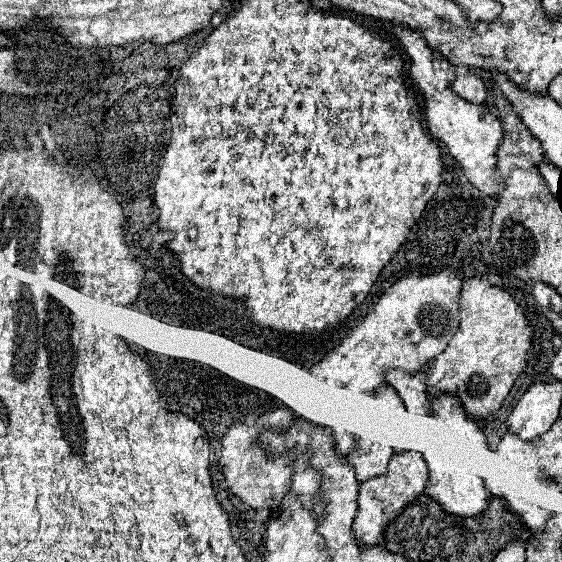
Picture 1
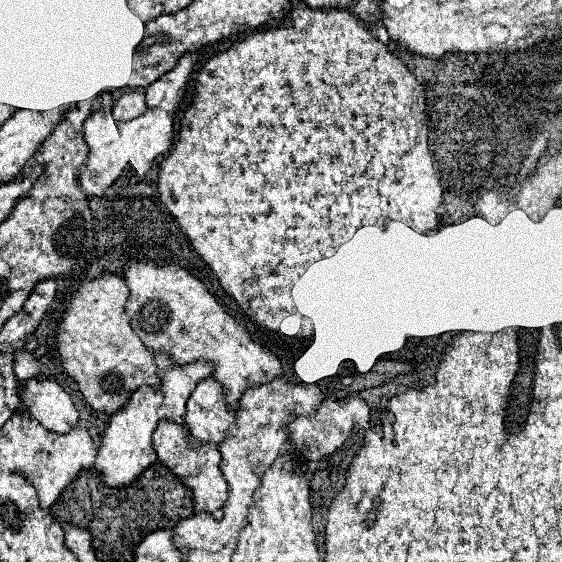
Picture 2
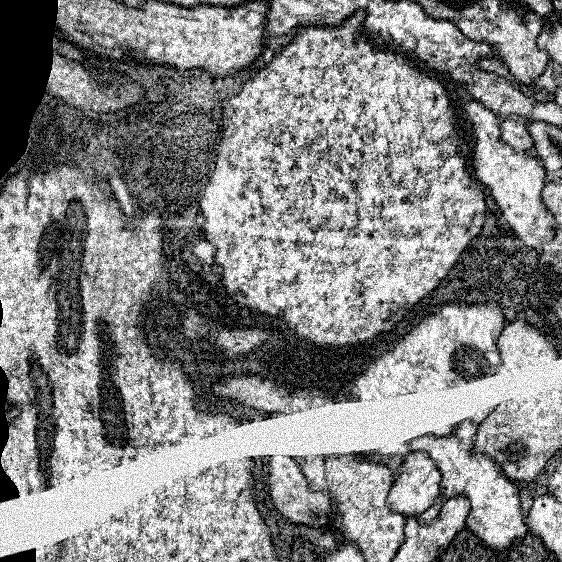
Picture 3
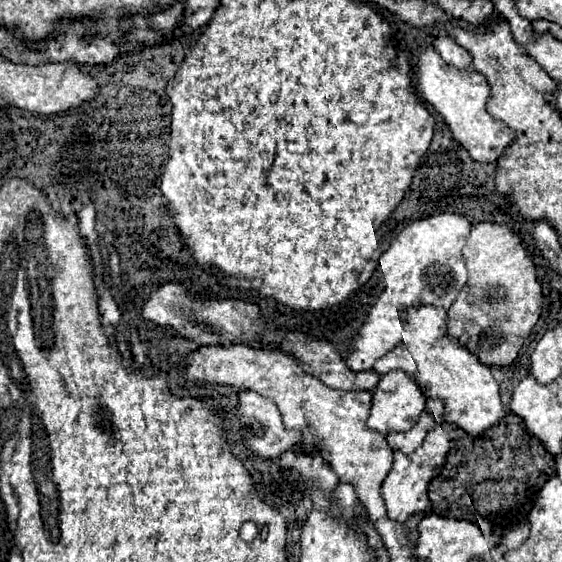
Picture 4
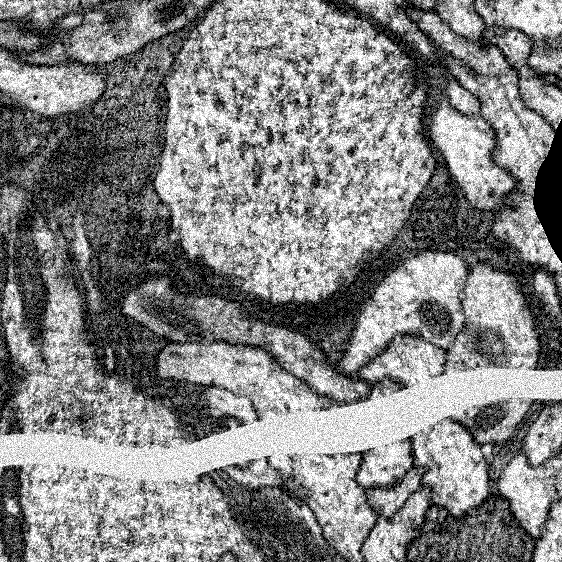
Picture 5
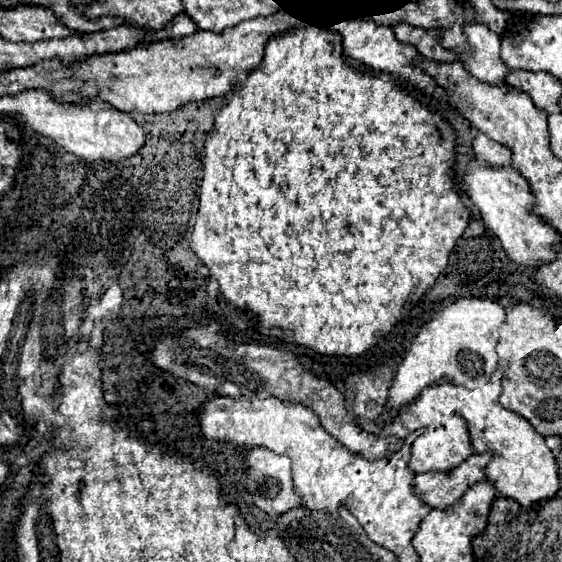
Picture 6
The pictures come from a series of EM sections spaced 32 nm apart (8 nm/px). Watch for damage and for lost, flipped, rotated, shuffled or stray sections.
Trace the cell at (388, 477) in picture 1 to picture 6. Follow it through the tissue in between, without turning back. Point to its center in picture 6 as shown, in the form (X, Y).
(444, 540)

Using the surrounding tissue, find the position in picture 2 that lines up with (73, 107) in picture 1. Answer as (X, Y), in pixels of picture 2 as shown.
(522, 105)

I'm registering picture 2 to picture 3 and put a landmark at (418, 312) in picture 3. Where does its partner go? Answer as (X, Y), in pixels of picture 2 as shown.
(204, 271)

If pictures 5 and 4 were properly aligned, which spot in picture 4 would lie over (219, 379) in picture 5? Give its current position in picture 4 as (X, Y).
(246, 383)

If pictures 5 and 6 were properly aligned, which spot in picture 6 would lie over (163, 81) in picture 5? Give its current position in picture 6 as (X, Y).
(201, 145)

